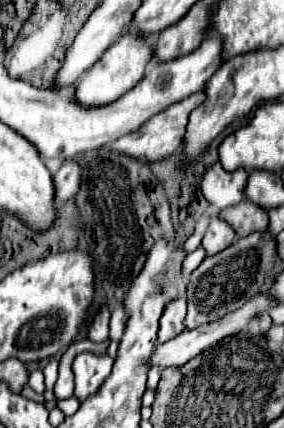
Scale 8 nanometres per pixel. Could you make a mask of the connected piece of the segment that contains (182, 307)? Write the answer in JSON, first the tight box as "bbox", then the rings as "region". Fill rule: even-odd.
{"bbox":[158,298,186,344],"region":[[[178,298],[170,302],[160,318],[160,330],[158,330],[158,344],[168,342],[170,338],[184,332],[184,318],[186,318],[186,298]]]}

